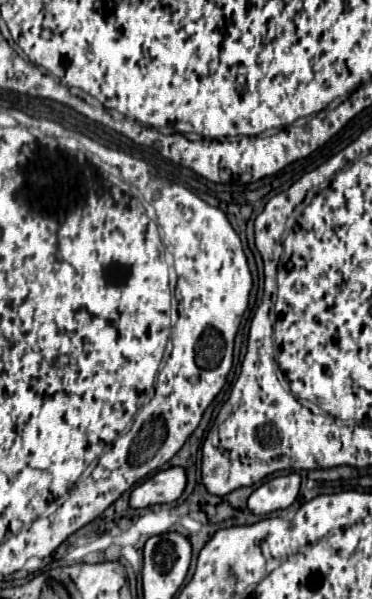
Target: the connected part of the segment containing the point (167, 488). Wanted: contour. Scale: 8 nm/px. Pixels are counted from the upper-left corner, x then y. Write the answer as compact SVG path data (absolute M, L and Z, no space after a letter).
M169 467L157 471L131 491L131 507L149 507L157 503L171 503L181 497L187 485L187 473L183 467Z

